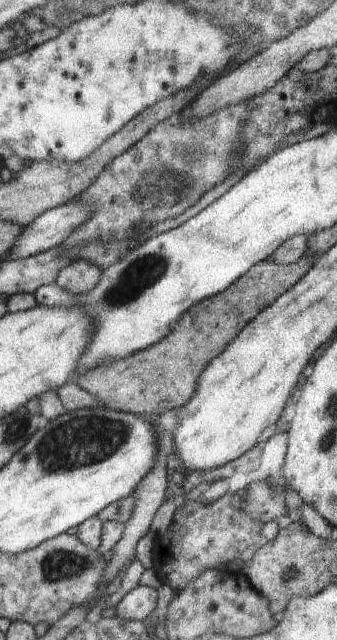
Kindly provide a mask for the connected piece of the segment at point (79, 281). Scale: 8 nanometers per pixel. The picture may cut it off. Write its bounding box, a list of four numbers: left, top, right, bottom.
[57,261,102,295]

